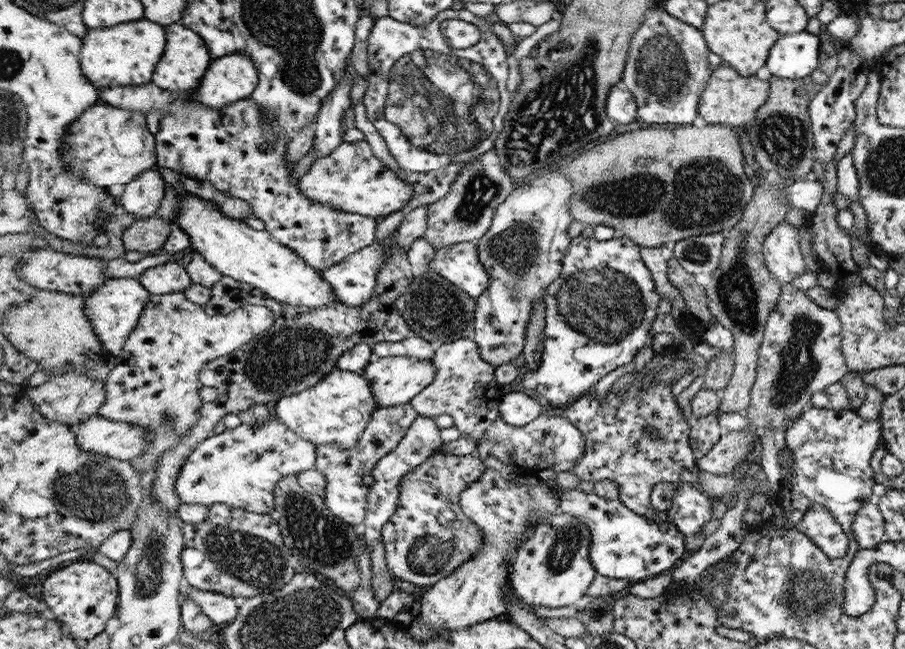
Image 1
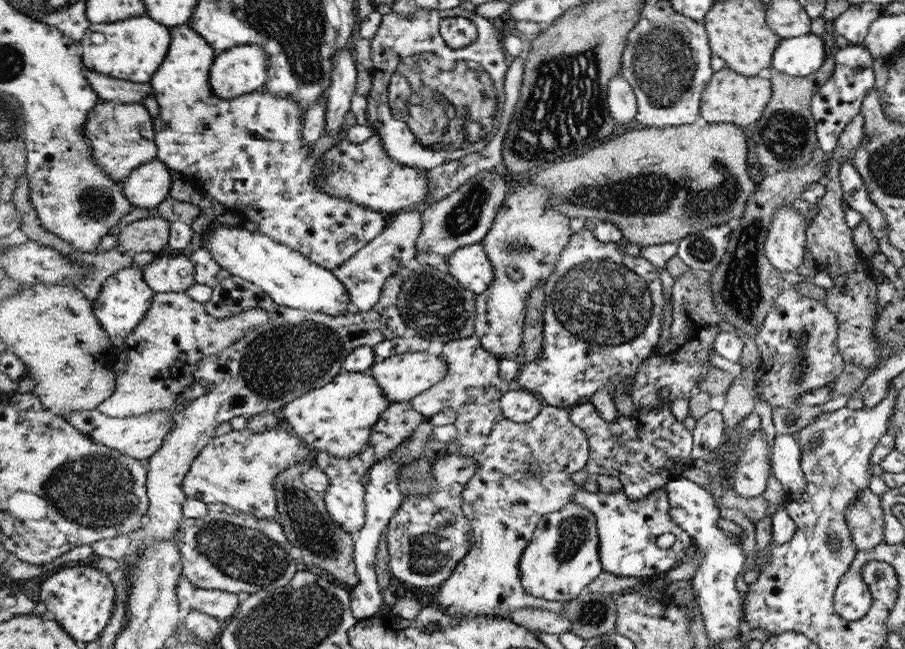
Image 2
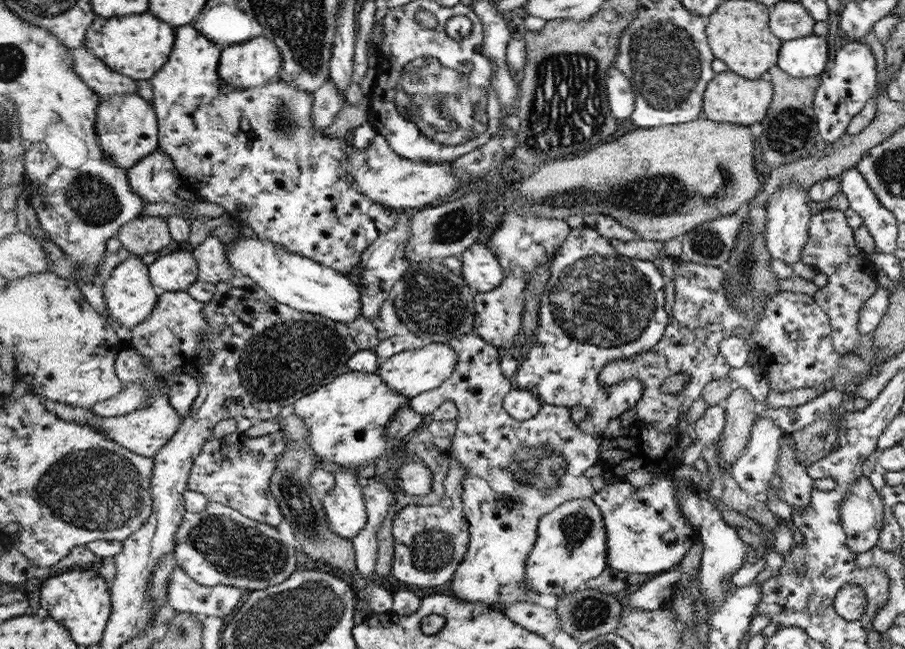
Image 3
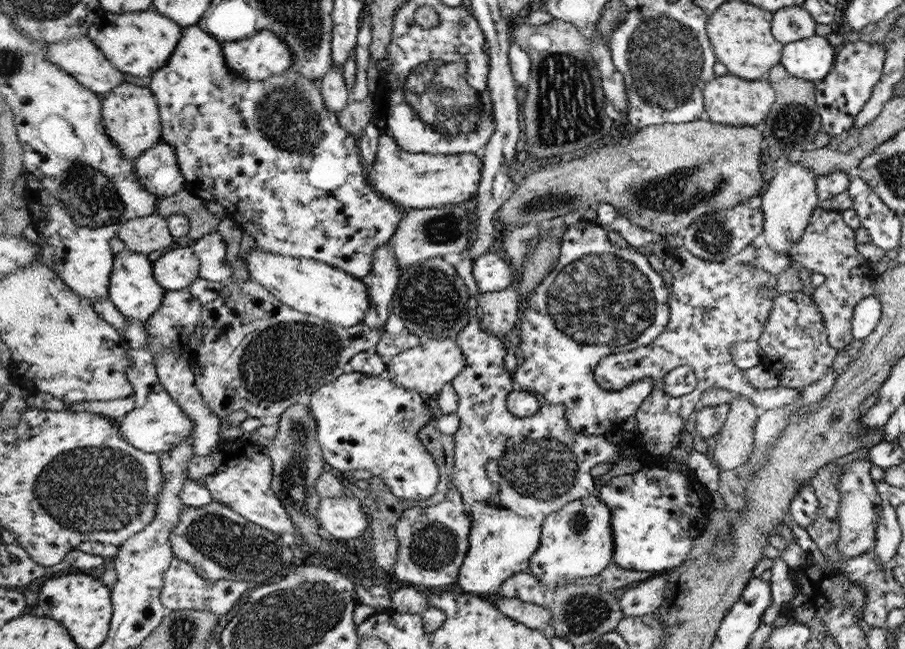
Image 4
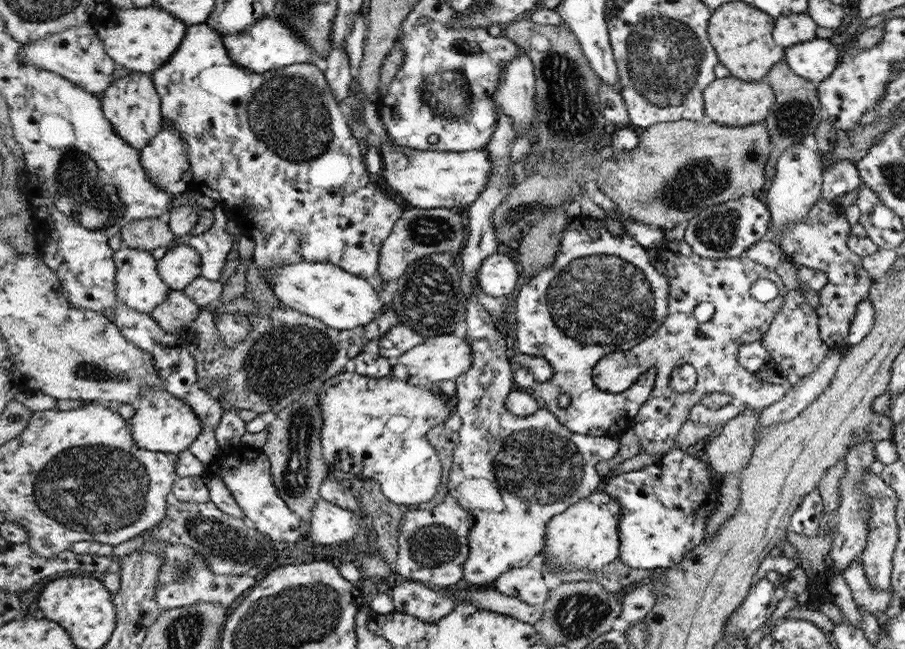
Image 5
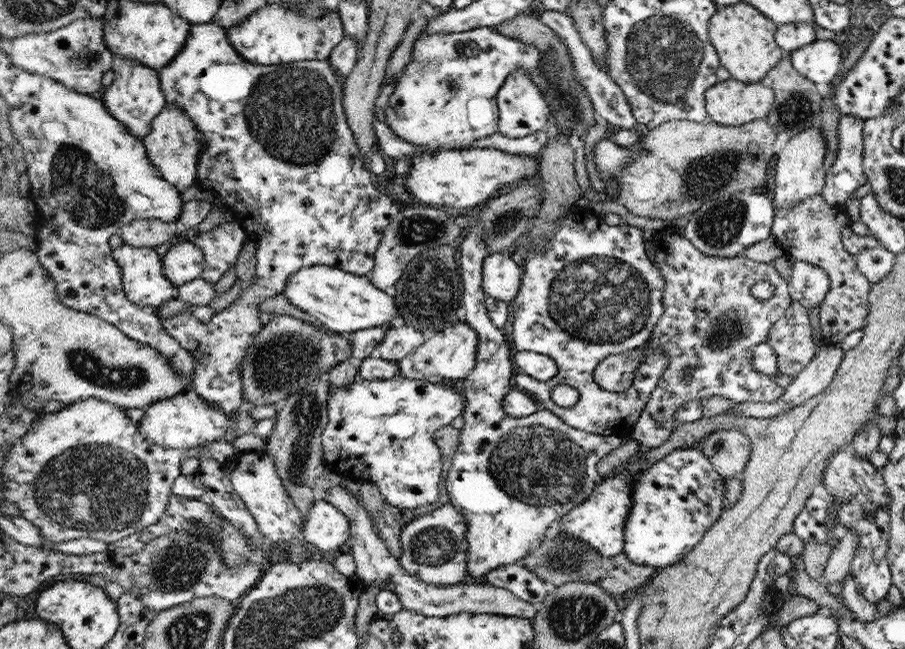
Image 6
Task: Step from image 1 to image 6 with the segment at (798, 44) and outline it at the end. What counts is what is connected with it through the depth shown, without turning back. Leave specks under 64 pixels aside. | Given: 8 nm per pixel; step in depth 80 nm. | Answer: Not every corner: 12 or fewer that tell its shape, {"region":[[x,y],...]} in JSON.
{"region":[[816,40],[788,54],[795,70],[827,87],[840,72],[840,46]]}

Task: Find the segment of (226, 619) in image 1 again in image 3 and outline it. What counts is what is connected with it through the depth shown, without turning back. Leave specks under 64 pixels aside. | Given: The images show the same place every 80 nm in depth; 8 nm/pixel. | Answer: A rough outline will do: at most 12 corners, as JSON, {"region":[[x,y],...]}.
{"region":[[178,564],[169,604],[178,612],[228,620],[243,591],[204,586]]}

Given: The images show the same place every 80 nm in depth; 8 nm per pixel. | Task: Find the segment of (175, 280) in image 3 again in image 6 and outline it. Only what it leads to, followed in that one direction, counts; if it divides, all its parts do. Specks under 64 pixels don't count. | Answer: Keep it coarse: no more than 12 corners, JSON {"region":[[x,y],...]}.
{"region":[[192,240],[173,243],[163,259],[178,287],[202,277],[203,248]]}

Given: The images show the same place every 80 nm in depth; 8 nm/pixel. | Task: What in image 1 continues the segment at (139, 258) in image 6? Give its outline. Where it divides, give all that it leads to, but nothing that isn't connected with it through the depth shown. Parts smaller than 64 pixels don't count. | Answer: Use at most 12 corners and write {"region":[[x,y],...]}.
{"region":[[110,278],[88,296],[106,352],[123,353],[152,296],[143,281]]}

